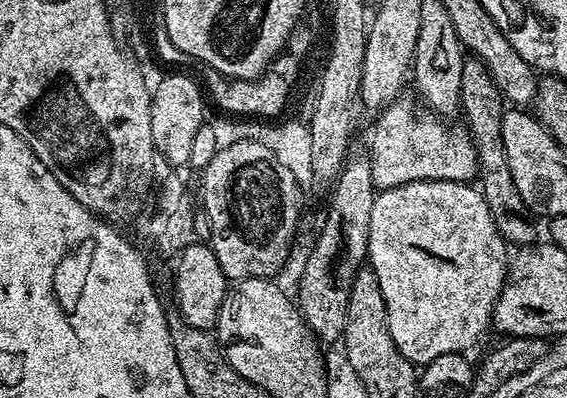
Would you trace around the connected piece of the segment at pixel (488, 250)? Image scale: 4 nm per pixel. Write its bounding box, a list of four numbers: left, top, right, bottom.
[368,182,507,368]

